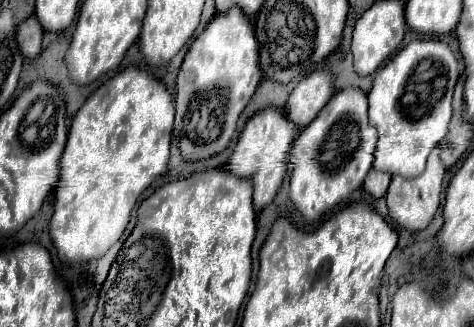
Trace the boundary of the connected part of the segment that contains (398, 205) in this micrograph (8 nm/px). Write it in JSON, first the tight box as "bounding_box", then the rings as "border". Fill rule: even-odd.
{"bounding_box":[387,146,445,232],"border":[[[437,146],[427,160],[427,168],[423,174],[419,174],[417,178],[401,178],[401,176],[393,176],[391,178],[391,186],[387,192],[387,206],[389,206],[389,214],[391,218],[407,228],[409,232],[417,232],[417,230],[425,230],[429,226],[429,222],[433,220],[433,214],[437,212],[439,204],[441,204],[441,188],[443,188],[443,176],[445,176],[445,166],[439,160],[439,152],[441,148]]]}

